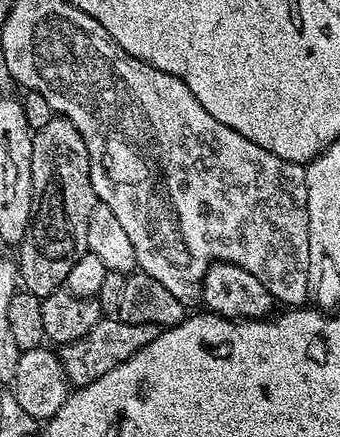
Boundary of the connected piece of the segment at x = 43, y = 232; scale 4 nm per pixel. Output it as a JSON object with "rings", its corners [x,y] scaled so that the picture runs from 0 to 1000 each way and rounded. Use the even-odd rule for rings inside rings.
{"rings":[[[182,265],[153,268],[132,291],[106,295],[97,307],[91,517],[50,565],[50,597],[56,634],[76,670],[118,684],[176,661],[194,648],[215,604],[226,604],[226,595],[238,595],[238,586],[259,579],[253,533],[285,455],[268,419],[268,359],[250,339],[244,314],[241,297]]]}

